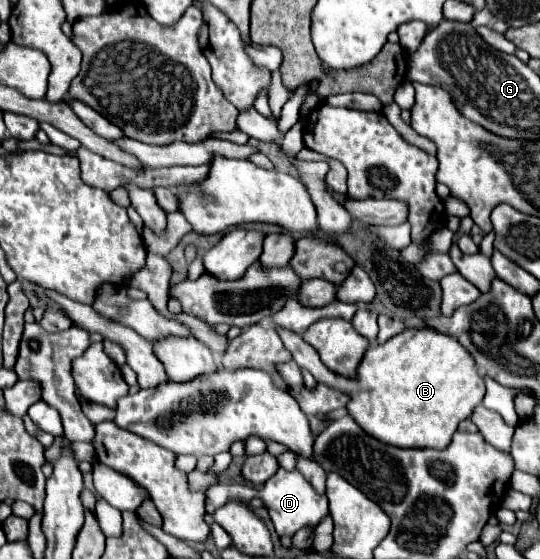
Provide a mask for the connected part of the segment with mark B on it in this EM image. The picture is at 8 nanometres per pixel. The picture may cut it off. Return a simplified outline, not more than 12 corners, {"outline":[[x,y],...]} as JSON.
{"outline":[[408,328],[354,378],[294,332],[294,362],[382,444],[436,448],[484,398],[454,336]]}

